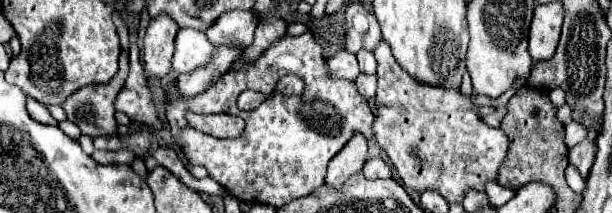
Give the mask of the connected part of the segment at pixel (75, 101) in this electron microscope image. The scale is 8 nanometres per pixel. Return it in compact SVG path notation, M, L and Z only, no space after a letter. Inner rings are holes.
M122 49L119 56L119 70L114 79L98 87L82 87L62 105L66 109L68 121L76 123L84 135L116 135L118 123L114 119L114 99L124 87L129 72L129 53Z

